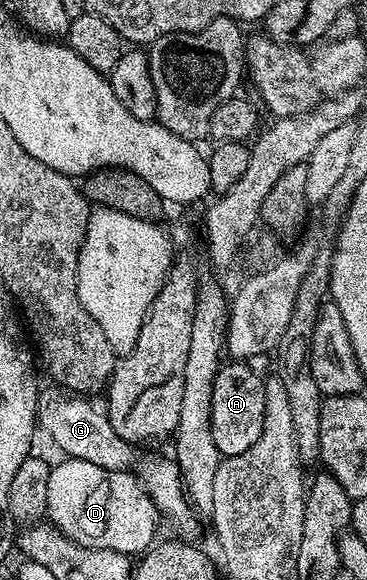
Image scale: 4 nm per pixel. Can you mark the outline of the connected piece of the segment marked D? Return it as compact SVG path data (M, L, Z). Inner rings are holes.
M66 458L59 466L51 465L46 514L49 525L77 546L118 550L131 556L150 549L160 521L158 509L133 473L105 470L75 458Z

